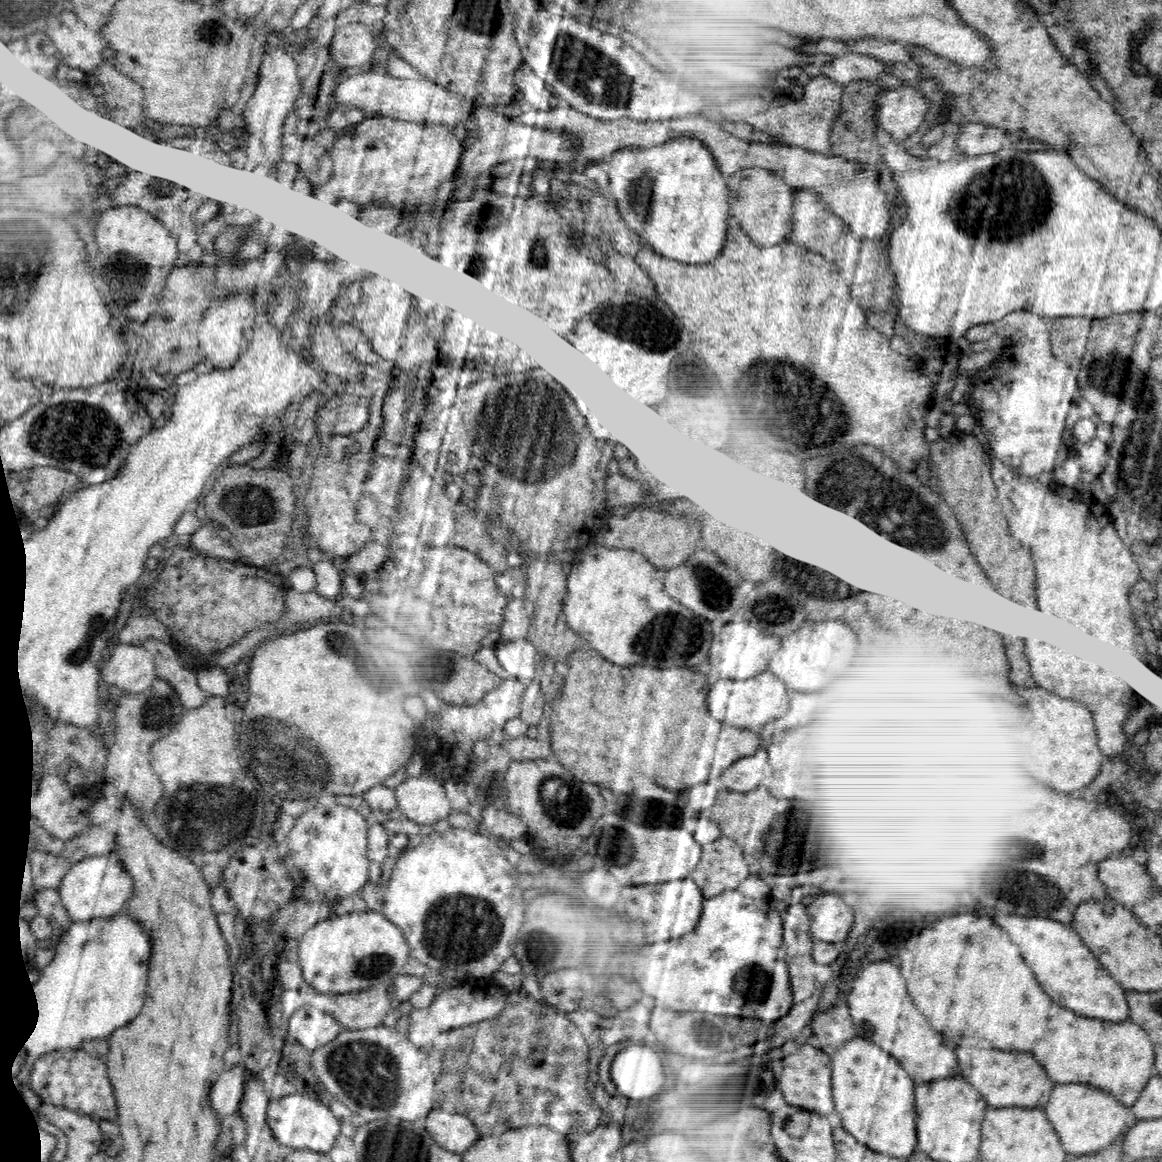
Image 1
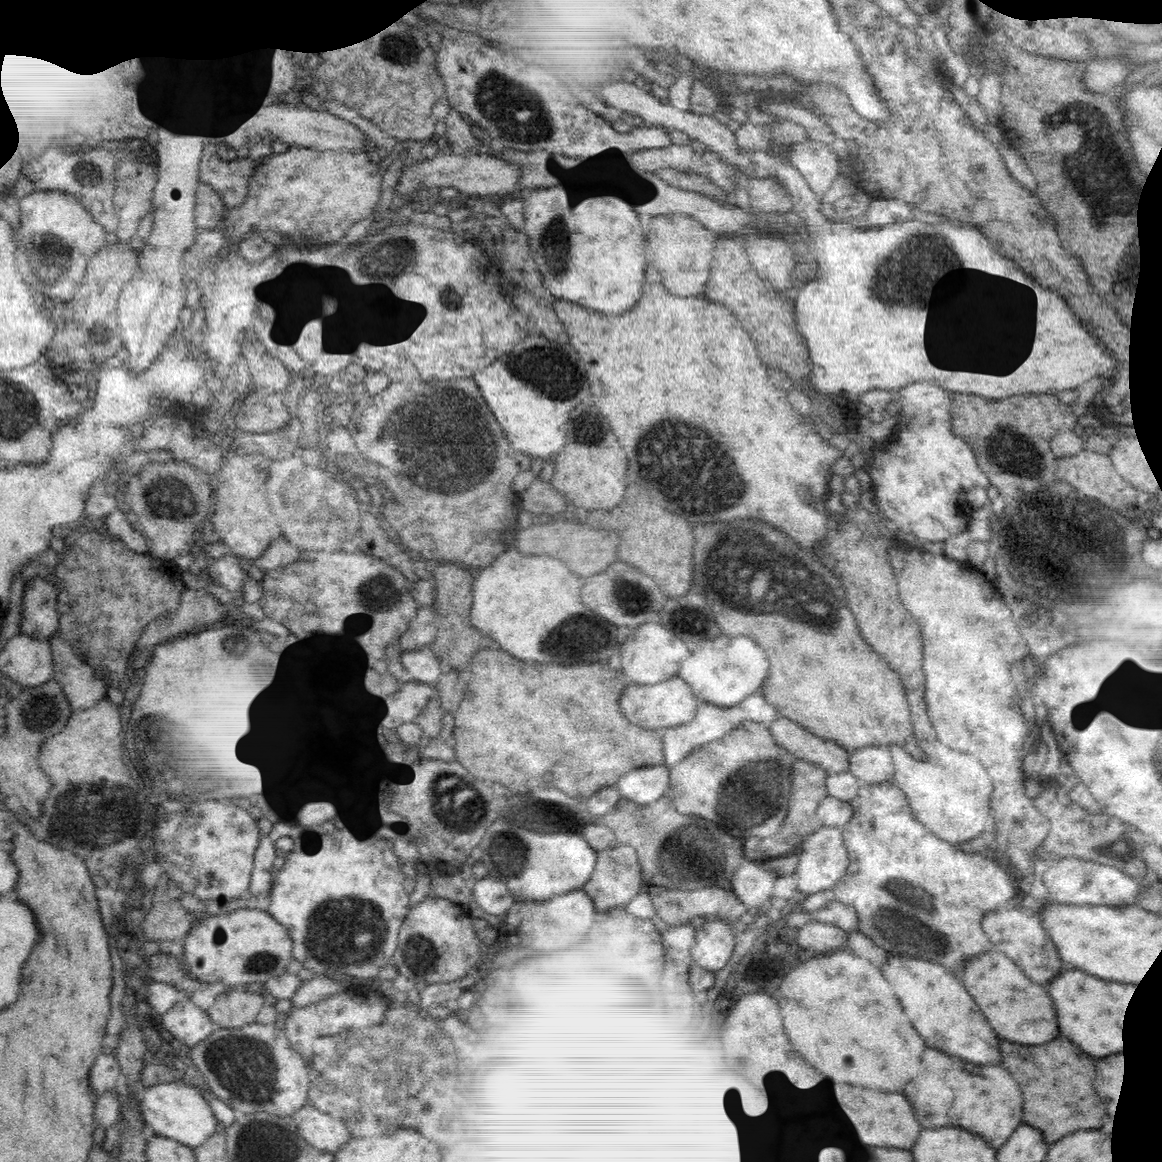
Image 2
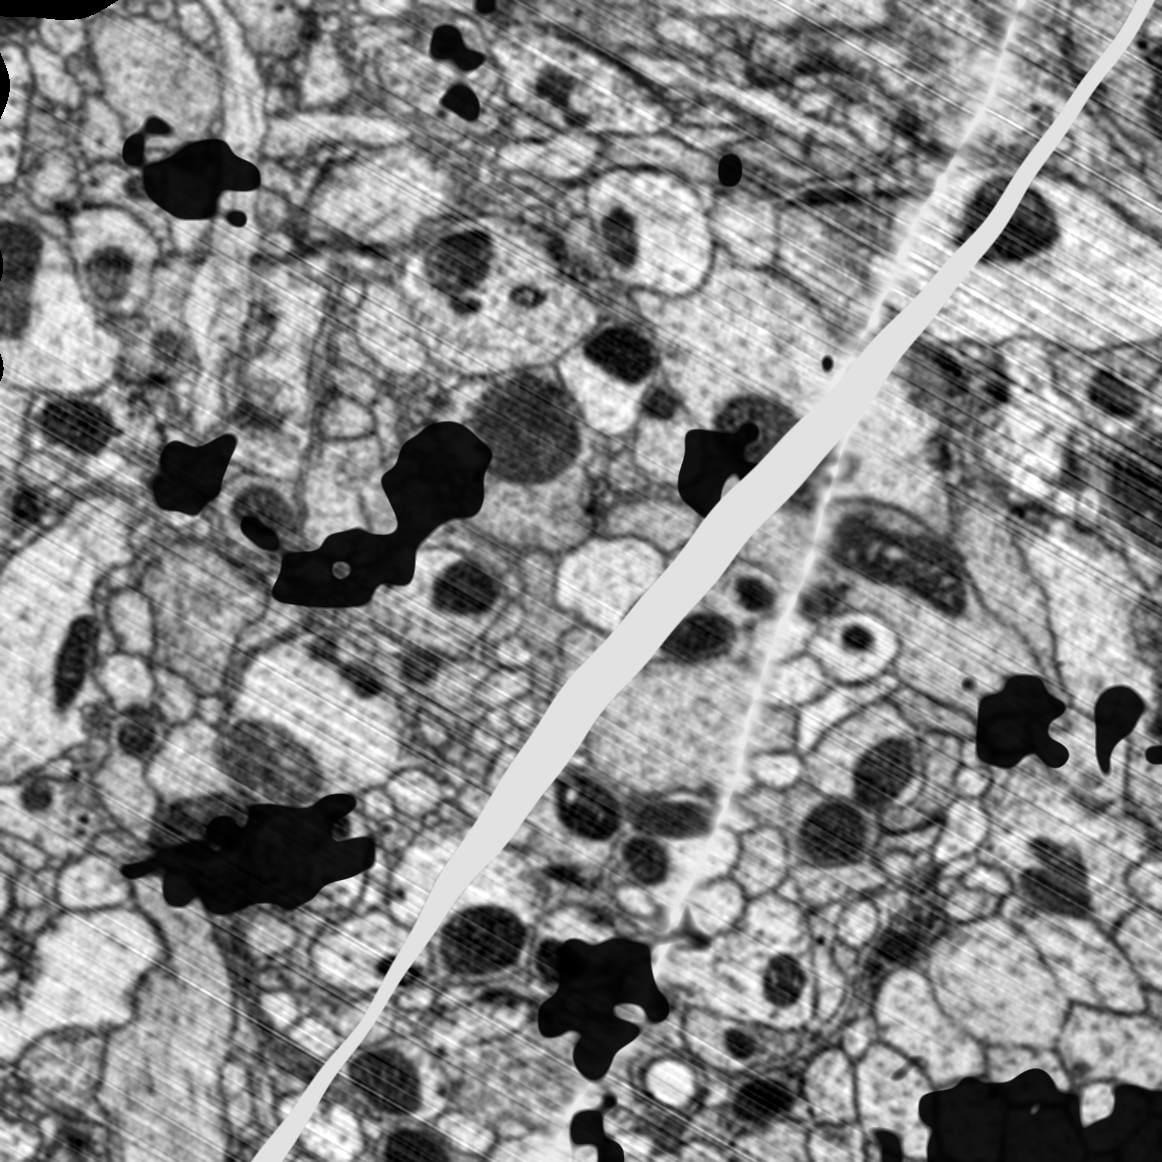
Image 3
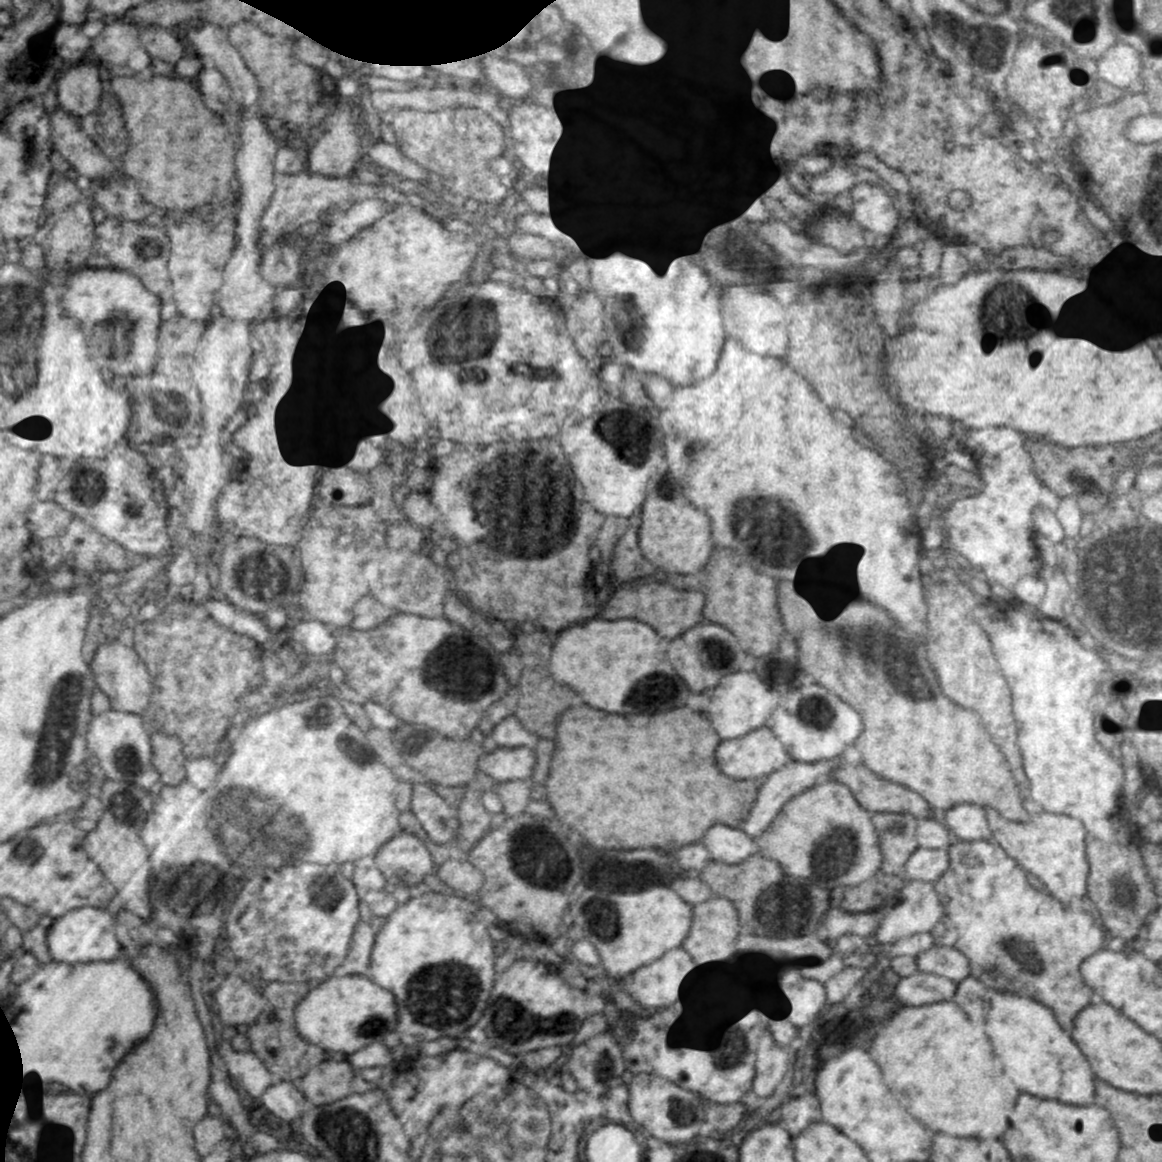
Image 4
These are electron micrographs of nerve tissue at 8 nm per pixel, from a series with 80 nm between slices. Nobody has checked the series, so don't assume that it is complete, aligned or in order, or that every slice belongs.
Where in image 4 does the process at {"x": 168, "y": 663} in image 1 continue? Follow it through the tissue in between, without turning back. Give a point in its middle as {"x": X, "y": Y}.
{"x": 168, "y": 755}

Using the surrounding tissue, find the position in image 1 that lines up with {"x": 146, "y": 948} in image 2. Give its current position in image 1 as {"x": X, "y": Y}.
{"x": 268, "y": 954}

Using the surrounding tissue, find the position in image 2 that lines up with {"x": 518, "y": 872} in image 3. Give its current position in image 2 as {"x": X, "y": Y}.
{"x": 385, "y": 862}

